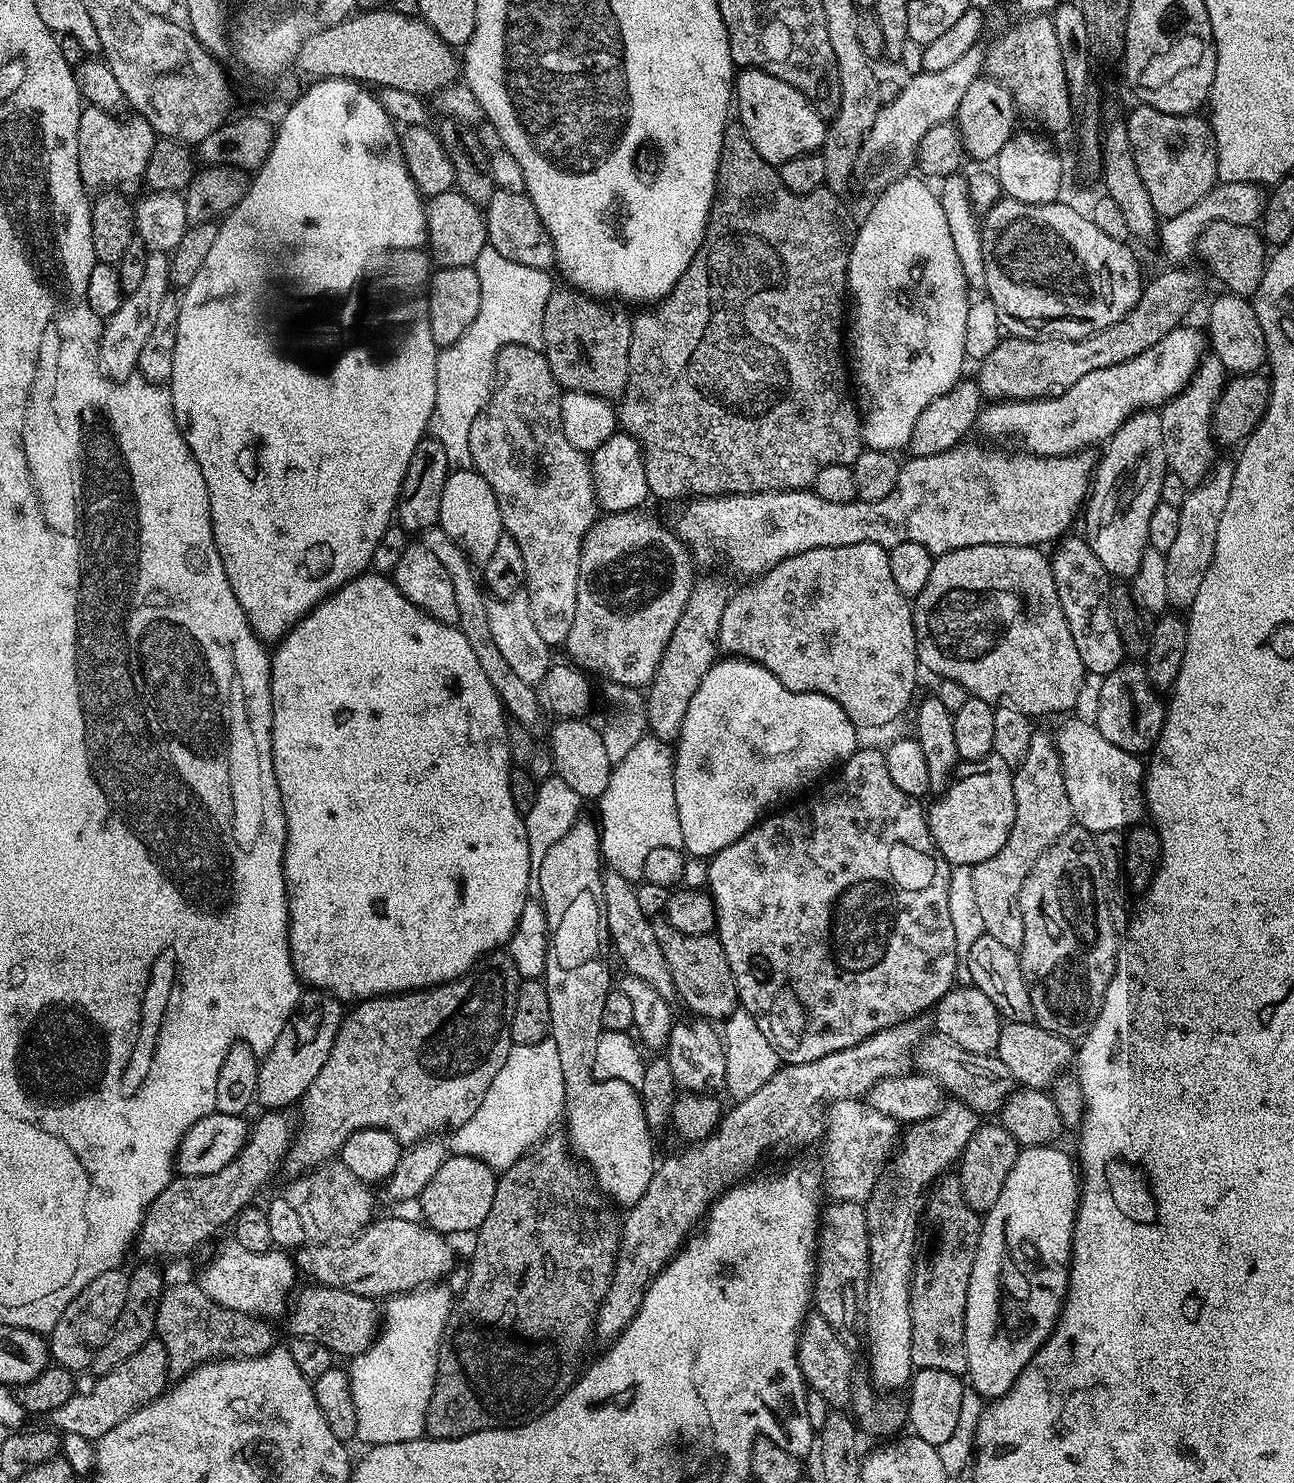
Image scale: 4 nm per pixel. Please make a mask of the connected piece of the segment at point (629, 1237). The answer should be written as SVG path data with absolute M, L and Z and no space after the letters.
M917 1018L895 1024L846 1050L834 1050L834 1054L826 1054L826 1058L814 1058L814 1062L781 1063L774 1076L756 1094L751 1094L745 1101L733 1103L729 1112L727 1109L721 1115L720 1125L712 1135L689 1143L681 1152L676 1152L665 1160L663 1157L650 1178L650 1186L646 1186L646 1194L642 1194L642 1198L638 1198L638 1202L627 1209L628 1216L626 1212L623 1217L620 1253L616 1259L612 1281L606 1290L606 1298L600 1303L596 1315L595 1335L601 1336L605 1342L611 1342L626 1330L626 1326L642 1306L648 1283L668 1267L668 1261L684 1247L688 1237L693 1235L694 1229L703 1221L712 1201L737 1179L736 1172L754 1167L756 1160L762 1159L767 1152L780 1152L783 1148L794 1147L799 1140L810 1139L812 1132L808 1127L812 1124L812 1115L819 1104L827 1106L839 1100L867 1097L870 1089L882 1082L882 1078L905 1075L910 1068L910 1053L926 1035L922 1021L923 1019Z

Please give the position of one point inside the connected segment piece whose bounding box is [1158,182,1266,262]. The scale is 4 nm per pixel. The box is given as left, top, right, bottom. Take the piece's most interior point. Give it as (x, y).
(1242, 203)

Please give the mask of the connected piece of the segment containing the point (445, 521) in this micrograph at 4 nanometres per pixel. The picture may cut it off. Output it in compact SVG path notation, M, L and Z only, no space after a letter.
M455 469L449 473L442 494L438 526L459 544L475 565L482 566L494 554L498 538L504 535L501 511L490 484L475 469Z

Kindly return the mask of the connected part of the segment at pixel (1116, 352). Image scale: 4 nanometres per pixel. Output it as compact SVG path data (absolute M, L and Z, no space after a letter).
M1172 266L1169 272L1160 272L1153 280L1149 279L1147 283L1145 283L1144 288L1140 291L1138 302L1128 311L1127 316L1123 316L1118 322L1114 322L1114 326L1106 326L1106 330L1098 330L1094 334L1090 334L1081 340L1027 340L1021 336L1001 338L998 342L998 346L994 346L994 350L990 350L990 354L986 354L986 358L979 361L978 368L980 368L980 376L978 375L978 383L981 397L988 402L999 402L1001 400L1046 400L1049 396L1057 396L1066 390L1070 390L1070 386L1074 386L1074 382L1080 381L1084 375L1091 374L1094 370L1106 370L1106 366L1118 366L1130 358L1138 358L1138 354L1142 354L1142 350L1150 350L1150 346L1154 346L1154 342L1162 342L1162 338L1166 338L1166 334L1170 334L1170 330L1181 327L1181 325L1185 323L1184 315L1195 306L1204 284L1205 273L1201 269L1198 269L1198 271L1194 268L1184 267L1188 266Z

